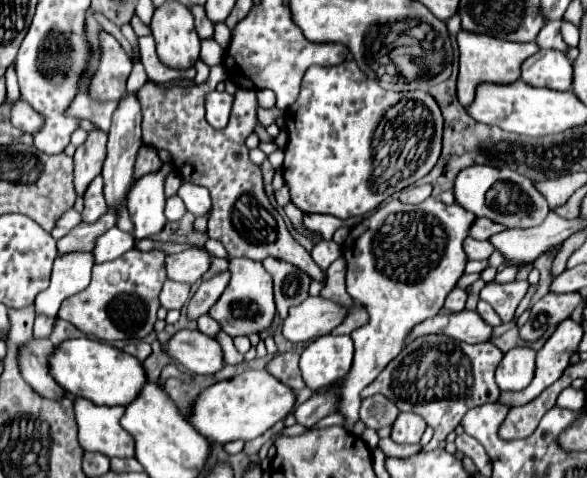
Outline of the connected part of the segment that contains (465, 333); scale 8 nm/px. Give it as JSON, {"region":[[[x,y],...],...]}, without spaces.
{"region":[[[463,310],[459,314],[437,314],[433,318],[427,318],[419,326],[415,326],[407,342],[425,334],[447,334],[459,342],[479,344],[491,340],[493,328],[483,322],[483,318],[475,310]]]}

